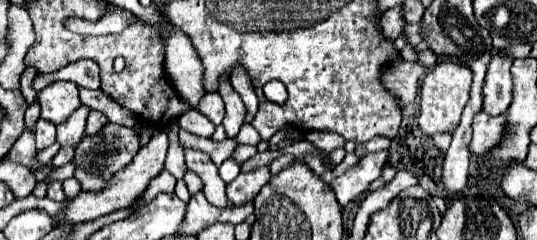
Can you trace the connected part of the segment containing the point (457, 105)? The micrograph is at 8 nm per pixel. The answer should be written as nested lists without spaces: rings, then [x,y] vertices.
[[[444,61],[438,63],[432,71],[428,71],[422,77],[422,85],[420,85],[420,119],[418,119],[420,131],[428,137],[436,133],[452,133],[458,127],[464,105],[468,103],[470,87],[472,87],[472,73],[464,65]]]

